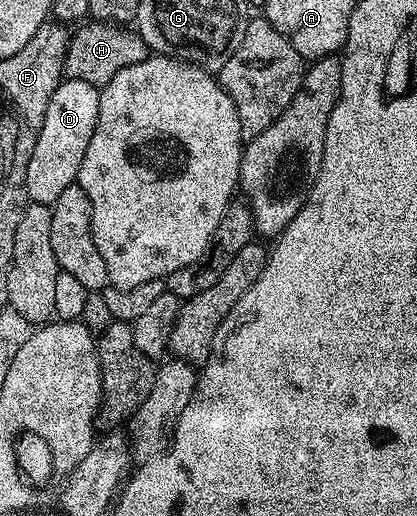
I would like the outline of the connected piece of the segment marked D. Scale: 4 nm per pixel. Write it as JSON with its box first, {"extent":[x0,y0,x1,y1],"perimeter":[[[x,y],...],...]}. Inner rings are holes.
{"extent":[25,77,100,204],"perimeter":[[[66,77],[55,88],[51,104],[47,104],[47,116],[43,116],[43,124],[36,127],[33,151],[27,160],[25,191],[29,194],[30,203],[52,204],[59,200],[68,186],[76,183],[77,173],[83,164],[83,152],[87,152],[87,144],[91,144],[91,136],[99,120],[100,99],[100,89],[83,80]]]}

